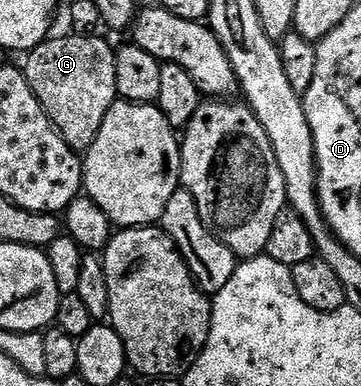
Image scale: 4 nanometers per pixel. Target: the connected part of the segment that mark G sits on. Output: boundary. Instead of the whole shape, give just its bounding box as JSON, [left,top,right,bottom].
[22,33,118,152]

